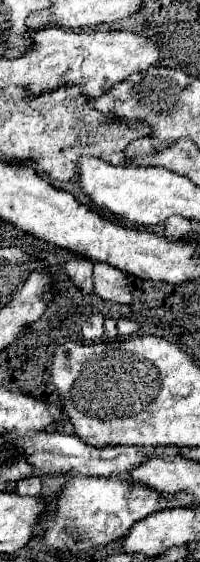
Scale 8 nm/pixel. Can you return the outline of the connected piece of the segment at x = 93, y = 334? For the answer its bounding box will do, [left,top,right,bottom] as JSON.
[82,314,104,340]

